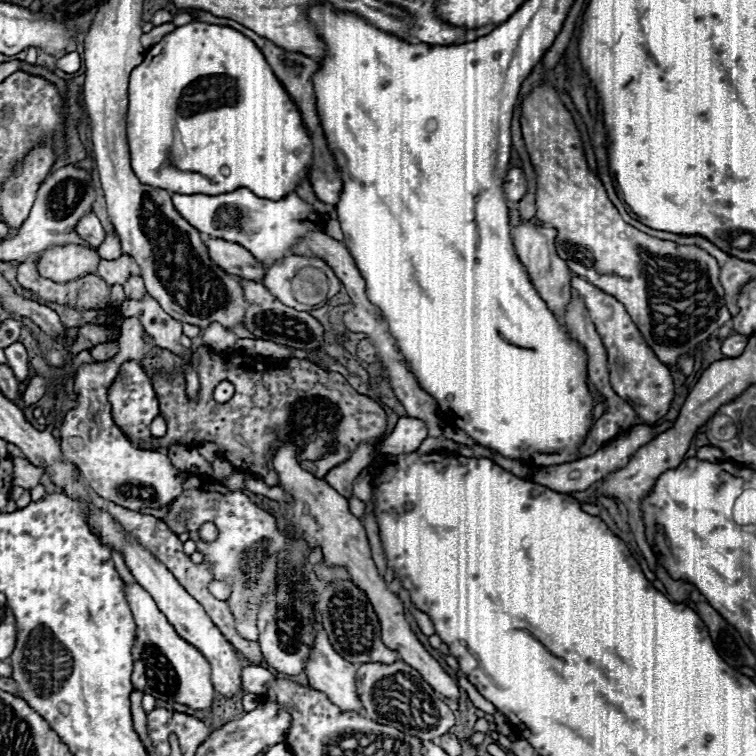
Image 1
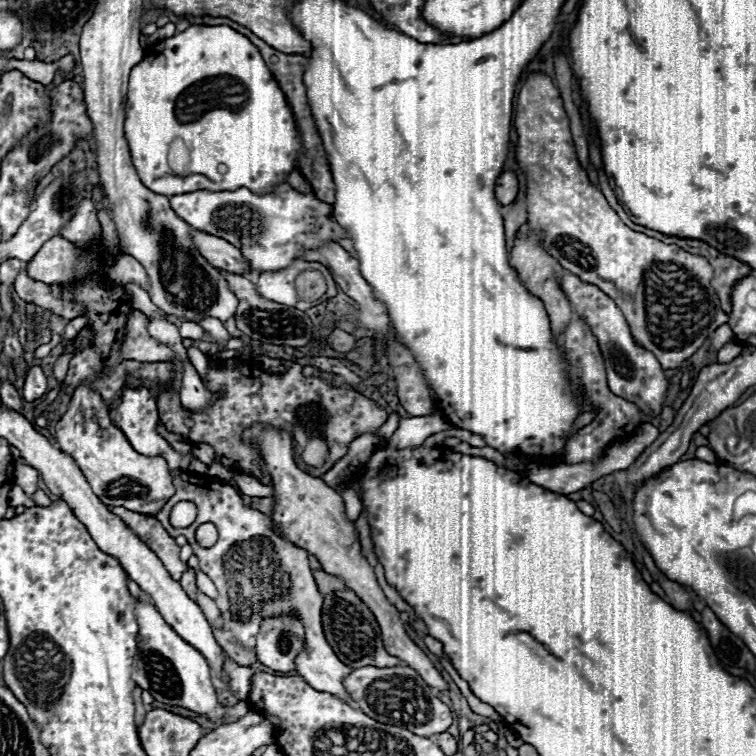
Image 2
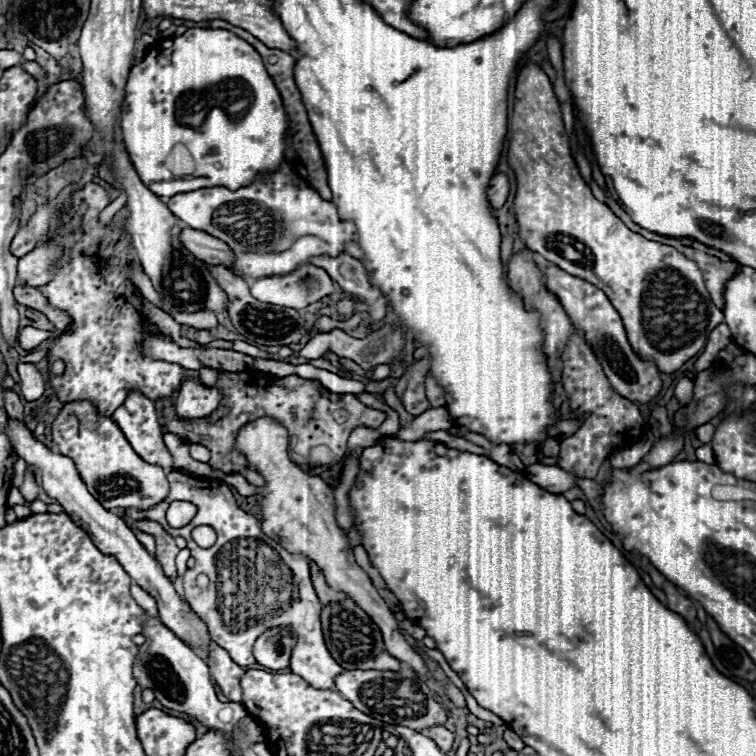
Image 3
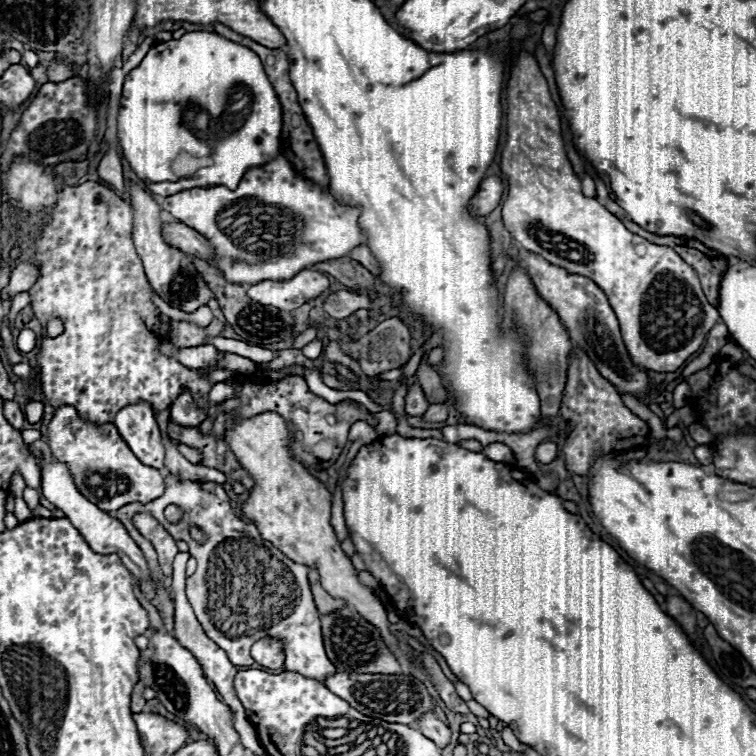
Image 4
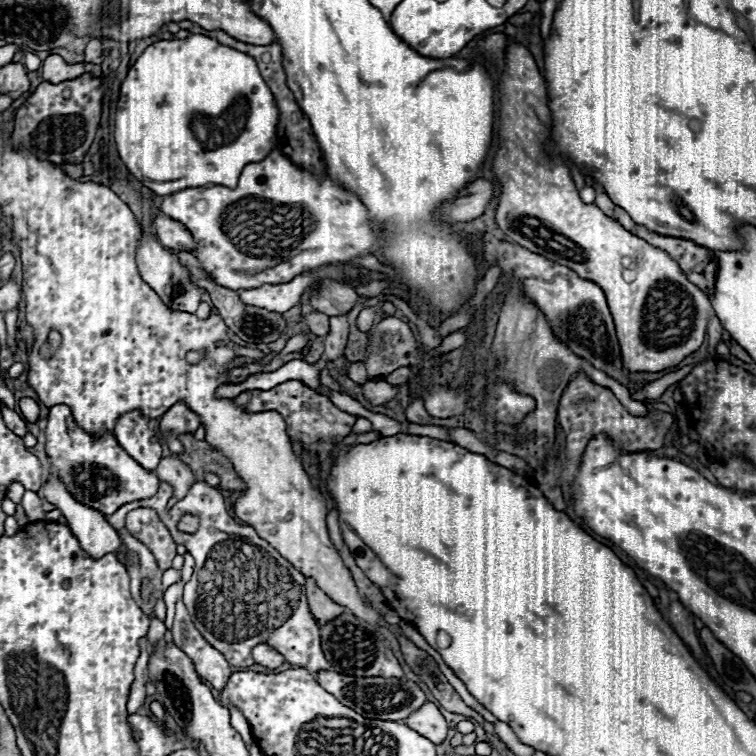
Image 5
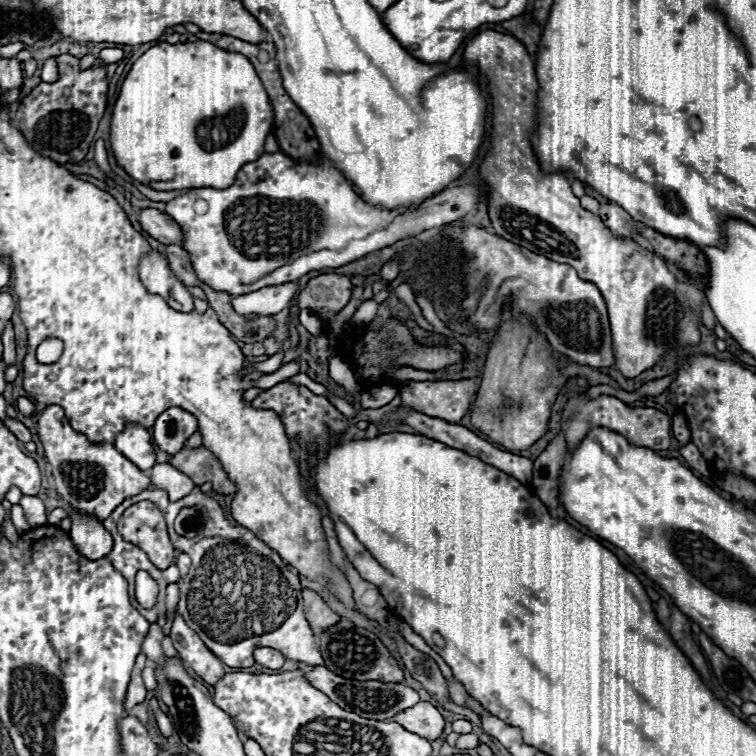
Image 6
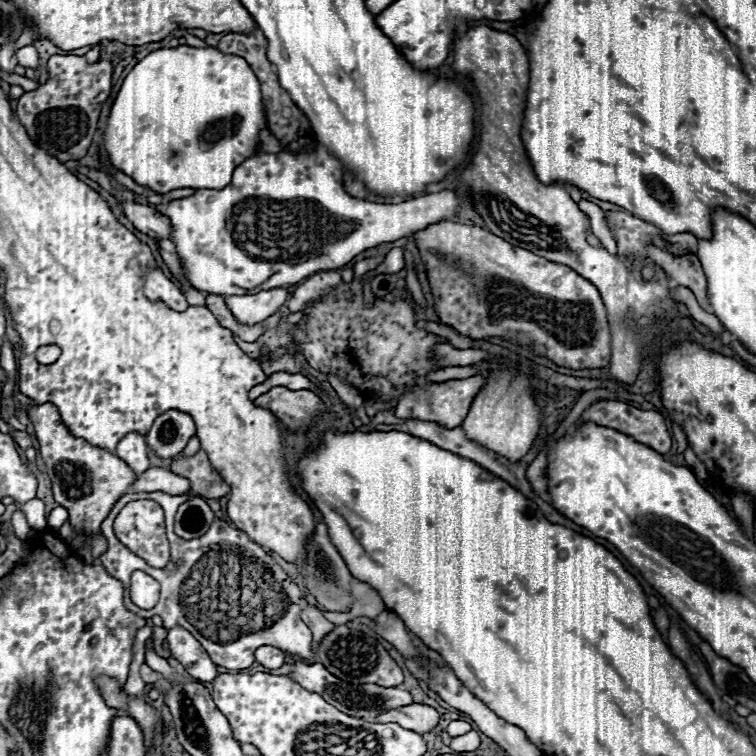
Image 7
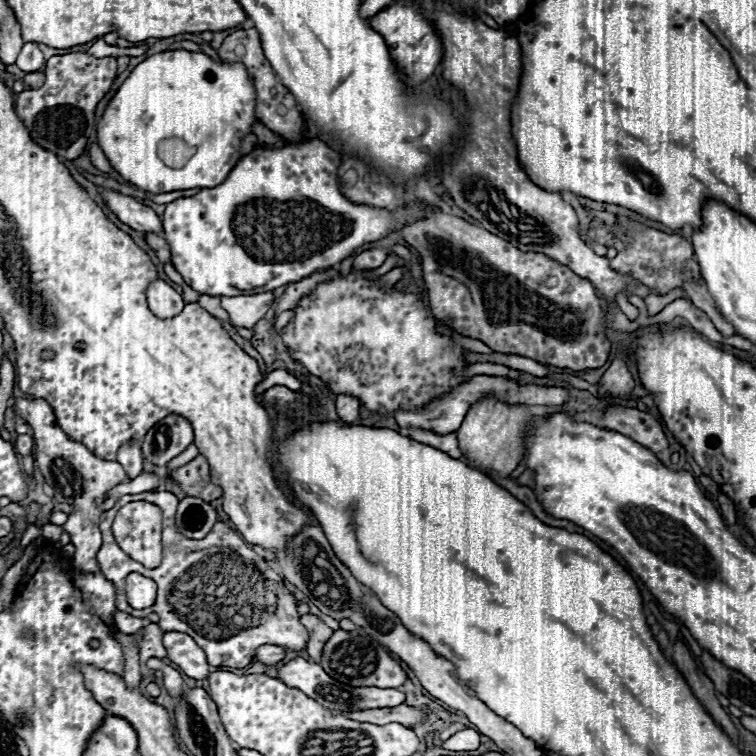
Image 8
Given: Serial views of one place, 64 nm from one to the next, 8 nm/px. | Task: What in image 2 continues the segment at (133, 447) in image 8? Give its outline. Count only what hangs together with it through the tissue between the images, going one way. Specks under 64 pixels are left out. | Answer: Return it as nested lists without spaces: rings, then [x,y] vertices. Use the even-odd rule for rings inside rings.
[[[128,376],[128,378],[126,378],[126,384],[120,388],[118,398],[116,398],[116,402],[112,404],[110,418],[112,418],[112,422],[126,434],[128,442],[134,446],[136,452],[146,454],[146,456],[164,456],[170,470],[188,470],[190,462],[196,460],[196,456],[194,456],[192,452],[190,452],[190,454],[180,454],[180,452],[176,452],[160,434],[156,434],[156,430],[154,430],[156,424],[158,424],[156,400],[154,400],[154,394],[142,384],[140,378],[134,378],[134,376]]]

